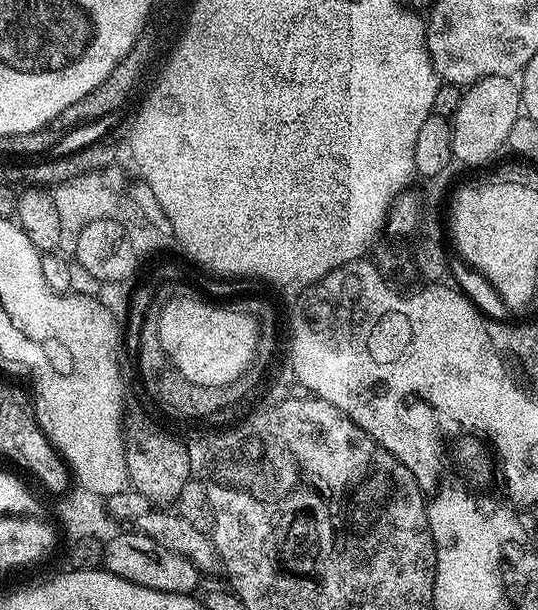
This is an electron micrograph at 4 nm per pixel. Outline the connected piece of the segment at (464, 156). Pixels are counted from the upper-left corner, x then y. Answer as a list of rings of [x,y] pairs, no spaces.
[[[485,77],[474,82],[465,90],[466,93],[458,101],[458,106],[454,109],[452,116],[452,151],[454,152],[454,161],[460,163],[463,161],[466,165],[482,165],[485,161],[490,161],[498,152],[503,152],[504,146],[509,139],[509,131],[514,122],[514,97],[520,92],[520,85],[514,77]]]

